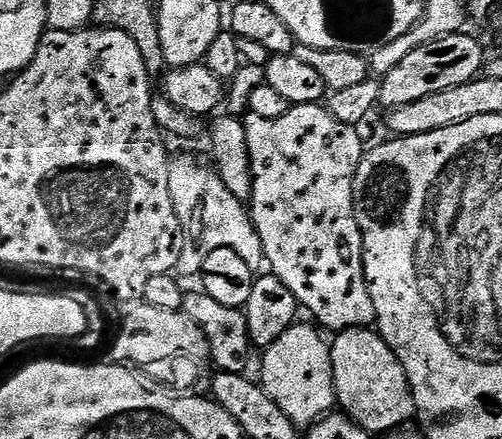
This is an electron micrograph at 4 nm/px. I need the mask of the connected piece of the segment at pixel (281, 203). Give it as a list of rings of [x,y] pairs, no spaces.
[[[322,104],[291,106],[284,116],[276,116],[276,120],[264,120],[264,116],[247,113],[244,121],[250,153],[250,177],[254,179],[248,209],[260,236],[269,273],[288,284],[288,292],[296,296],[299,307],[305,313],[307,310],[323,331],[369,327],[375,321],[374,305],[364,272],[362,233],[354,215],[354,177],[364,153],[362,138],[357,134],[359,131],[341,123]]]

